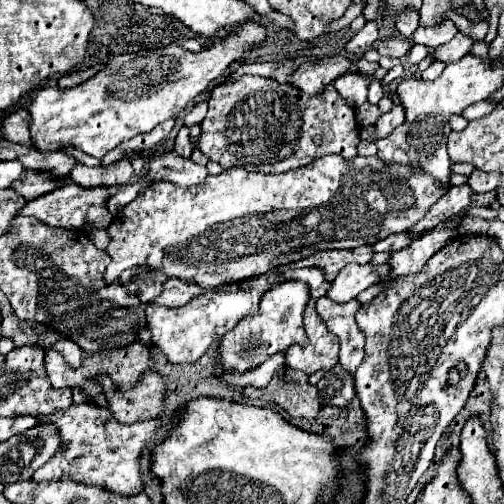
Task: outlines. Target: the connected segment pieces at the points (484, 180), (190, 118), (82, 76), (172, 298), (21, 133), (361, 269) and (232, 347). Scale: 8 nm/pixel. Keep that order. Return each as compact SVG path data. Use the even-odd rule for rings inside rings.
M475 170L471 176L469 176L469 186L477 192L477 194L485 194L485 192L493 192L499 184L501 176L495 174L495 172L481 172L481 170Z
M199 102L191 108L191 112L185 116L185 126L193 126L193 124L199 124L207 114L207 102Z
M87 68L87 70L83 70L83 72L71 72L71 74L65 74L65 76L59 78L59 86L61 86L61 88L77 86L77 84L85 82L87 78L91 78L95 72L97 72L95 68Z
M169 278L165 282L165 290L159 296L157 304L165 304L165 306L185 306L189 300L193 300L193 296L203 294L205 290L199 284L193 284L189 280L181 280L181 278Z
M21 108L7 118L3 124L3 136L9 142L15 142L27 148L35 148L31 140L31 132L29 132L29 110Z
M349 264L337 274L337 278L333 280L327 296L335 302L349 302L359 292L363 292L365 288L377 284L379 280L387 278L389 274L391 274L389 264L381 264L381 266Z
M279 282L269 288L259 302L259 312L253 316L245 316L239 324L221 338L221 368L245 372L275 352L285 352L291 344L305 346L309 342L303 326L303 312L309 302L309 286L305 282Z

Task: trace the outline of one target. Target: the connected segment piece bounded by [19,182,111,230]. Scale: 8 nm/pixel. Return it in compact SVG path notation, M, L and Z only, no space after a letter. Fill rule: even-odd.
M75 182L63 184L55 192L39 196L21 208L21 216L33 216L51 226L79 230L85 224L91 206L105 206L111 198L111 188L83 188Z

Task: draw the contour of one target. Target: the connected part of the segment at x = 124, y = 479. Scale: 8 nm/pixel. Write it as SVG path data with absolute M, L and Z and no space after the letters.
M73 404L65 412L57 416L43 416L39 422L55 422L61 434L61 450L53 460L43 464L33 480L37 482L53 482L53 480L73 480L77 484L101 486L109 492L117 492L121 496L135 496L145 490L143 474L141 474L141 452L149 440L161 428L159 418L151 418L145 422L125 424L119 422L113 412L103 410L93 404Z

